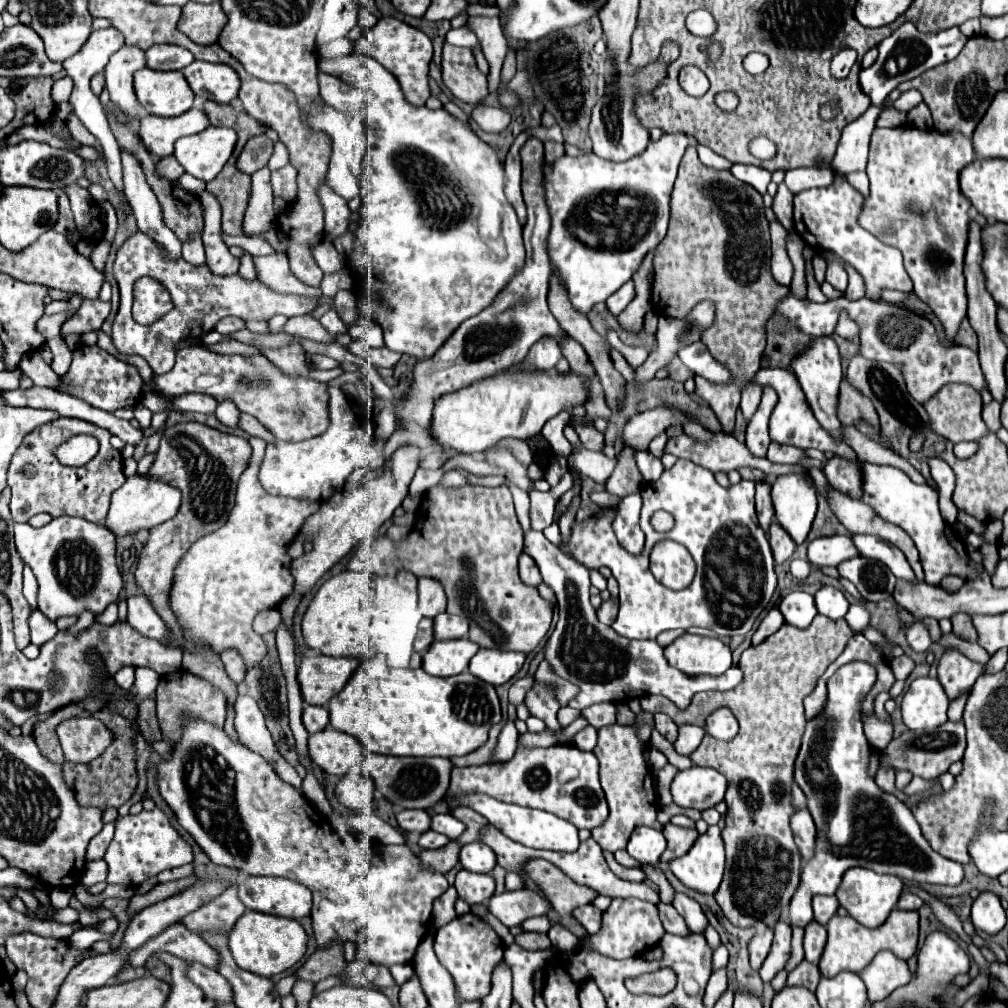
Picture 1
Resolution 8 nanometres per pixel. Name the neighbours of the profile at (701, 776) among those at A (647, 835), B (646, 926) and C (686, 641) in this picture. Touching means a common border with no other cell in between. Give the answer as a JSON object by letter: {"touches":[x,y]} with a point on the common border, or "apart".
{"A":"apart","B":"apart","C":"apart"}

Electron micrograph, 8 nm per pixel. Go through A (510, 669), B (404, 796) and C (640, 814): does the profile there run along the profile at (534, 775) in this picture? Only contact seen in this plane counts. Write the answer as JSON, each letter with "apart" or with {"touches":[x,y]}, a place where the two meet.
{"A":"apart","B":{"touches":[449,782]},"C":{"touches":[602,790]}}

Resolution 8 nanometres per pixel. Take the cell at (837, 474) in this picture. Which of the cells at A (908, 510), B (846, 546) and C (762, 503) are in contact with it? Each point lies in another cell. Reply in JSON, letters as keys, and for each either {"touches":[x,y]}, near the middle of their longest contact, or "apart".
{"A":{"touches":[862,480]},"B":"apart","C":"apart"}

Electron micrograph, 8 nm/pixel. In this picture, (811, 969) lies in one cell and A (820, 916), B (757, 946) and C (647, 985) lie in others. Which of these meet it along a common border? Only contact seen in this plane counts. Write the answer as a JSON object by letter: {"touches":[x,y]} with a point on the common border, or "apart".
{"A":"apart","B":"apart","C":"apart"}

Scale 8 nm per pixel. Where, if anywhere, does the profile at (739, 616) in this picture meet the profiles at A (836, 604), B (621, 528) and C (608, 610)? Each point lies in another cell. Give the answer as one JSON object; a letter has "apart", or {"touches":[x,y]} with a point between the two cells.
{"A":"apart","B":{"touches":[638,524]},"C":{"touches":[617,612]}}

